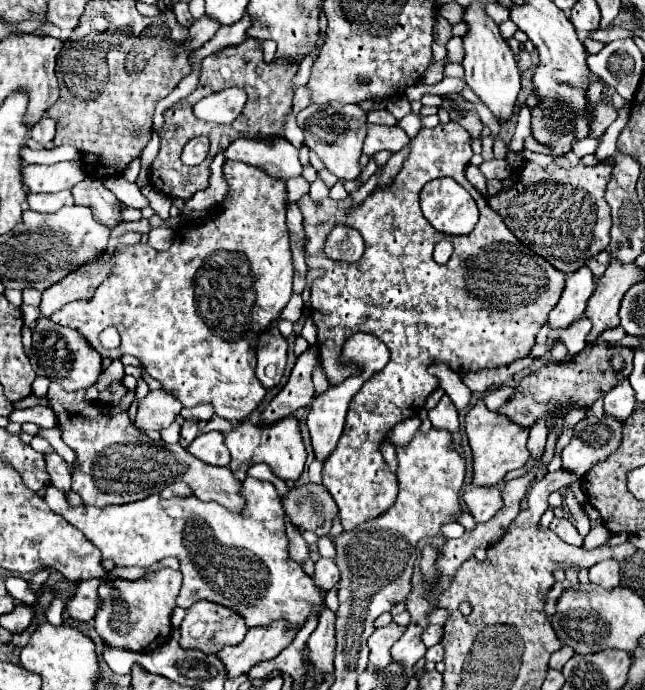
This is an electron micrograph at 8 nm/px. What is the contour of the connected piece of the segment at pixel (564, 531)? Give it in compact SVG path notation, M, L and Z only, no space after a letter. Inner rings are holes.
M554 518L550 524L550 530L554 534L558 534L564 542L568 542L572 546L582 546L582 536L578 534L578 530L574 528L574 524L568 518Z

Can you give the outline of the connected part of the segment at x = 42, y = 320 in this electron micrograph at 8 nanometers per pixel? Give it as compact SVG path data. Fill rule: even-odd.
M40 316L34 322L30 362L36 376L46 376L58 382L68 392L90 388L92 384L96 384L102 372L102 356L88 344L88 340L84 340L84 336L74 328L54 324L48 316Z

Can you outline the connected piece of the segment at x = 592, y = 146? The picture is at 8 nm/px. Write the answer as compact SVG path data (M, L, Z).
M582 138L582 140L574 140L572 152L574 152L578 158L582 158L582 156L586 156L586 154L592 154L592 152L596 150L596 146L598 146L598 138Z

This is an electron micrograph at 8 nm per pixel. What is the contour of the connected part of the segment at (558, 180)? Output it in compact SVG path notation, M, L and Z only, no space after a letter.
M526 162L520 172L516 172L512 186L502 188L498 194L488 196L488 204L492 210L496 210L506 226L514 232L518 240L522 240L526 246L530 246L536 254L544 256L554 268L570 274L578 270L580 266L586 264L588 258L594 258L598 252L608 248L610 244L610 228L612 228L612 218L610 218L610 208L608 202L604 200L604 188L610 180L612 166L598 164L594 168L560 168L556 164L542 168L534 162Z

